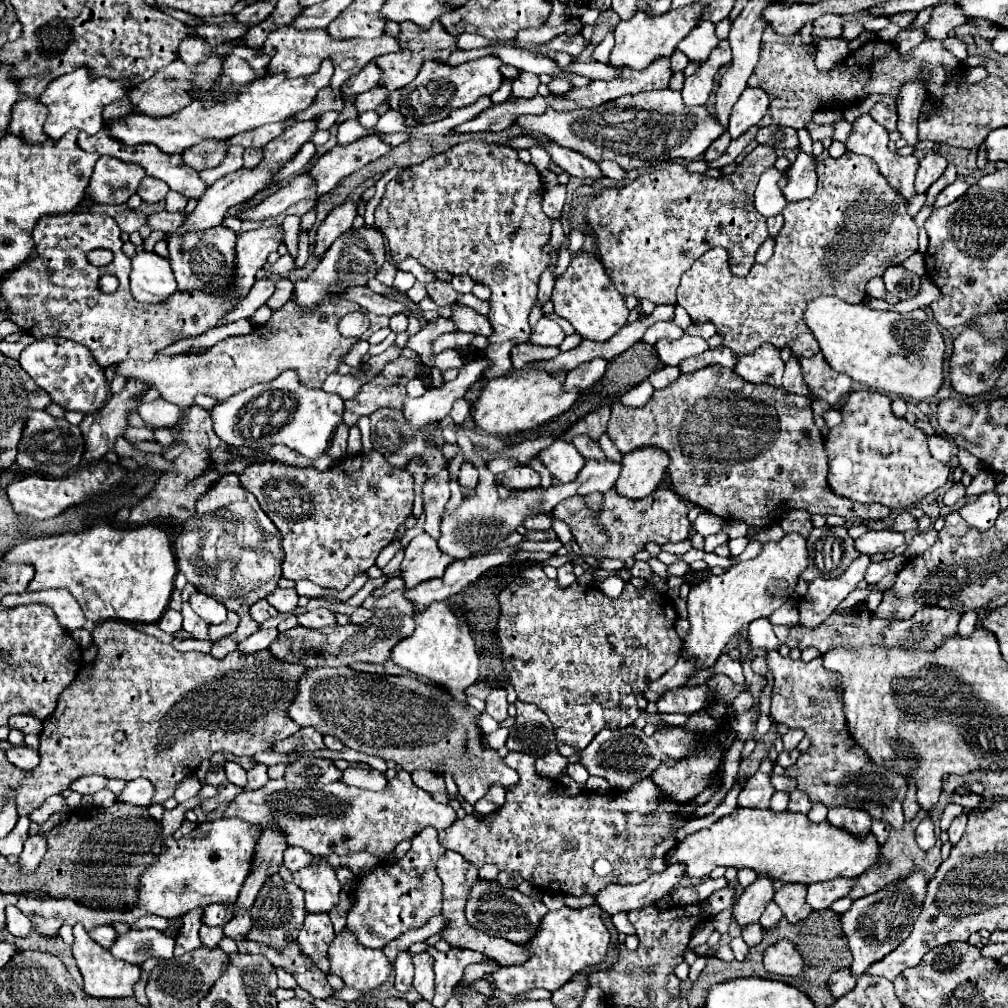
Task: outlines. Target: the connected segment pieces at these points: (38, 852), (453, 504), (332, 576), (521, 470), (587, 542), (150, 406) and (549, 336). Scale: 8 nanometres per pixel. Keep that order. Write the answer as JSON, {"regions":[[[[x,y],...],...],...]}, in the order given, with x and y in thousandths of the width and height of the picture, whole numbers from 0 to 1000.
{"regions":[[[[44,825],[38,827],[30,827],[30,831],[24,835],[24,843],[20,847],[18,857],[22,859],[24,865],[34,865],[42,853],[42,849],[46,847],[46,833],[44,833]]],[[[455,467],[448,472],[448,475],[445,478],[445,483],[447,487],[446,495],[441,502],[441,505],[444,508],[447,508],[448,506],[451,506],[454,502],[456,502],[459,496],[459,490],[457,484],[453,480],[454,471],[455,471]]],[[[375,448],[343,452],[333,458],[323,468],[315,468],[313,464],[294,464],[278,458],[260,458],[250,460],[238,470],[240,482],[250,488],[264,508],[264,512],[274,520],[280,530],[280,571],[286,575],[308,575],[321,583],[341,585],[351,571],[363,567],[377,546],[393,536],[395,522],[409,512],[411,500],[411,474],[403,466],[387,462],[381,452]]],[[[512,462],[500,468],[498,482],[504,486],[520,486],[520,484],[532,484],[536,480],[534,468],[530,468],[526,462]]],[[[653,484],[639,496],[623,496],[619,492],[611,492],[611,488],[605,486],[601,490],[601,498],[597,502],[595,512],[587,510],[581,504],[577,492],[567,492],[552,500],[548,512],[563,520],[579,552],[597,550],[601,554],[615,554],[615,556],[623,556],[631,548],[639,546],[641,538],[651,538],[653,542],[663,538],[677,538],[685,532],[687,526],[681,498],[663,484]]],[[[161,395],[151,397],[147,401],[139,401],[137,411],[147,423],[169,423],[171,425],[179,415],[175,401],[161,397]]],[[[538,313],[532,321],[532,327],[530,327],[526,339],[536,341],[536,343],[556,343],[560,333],[562,333],[560,327],[550,317]]]]}

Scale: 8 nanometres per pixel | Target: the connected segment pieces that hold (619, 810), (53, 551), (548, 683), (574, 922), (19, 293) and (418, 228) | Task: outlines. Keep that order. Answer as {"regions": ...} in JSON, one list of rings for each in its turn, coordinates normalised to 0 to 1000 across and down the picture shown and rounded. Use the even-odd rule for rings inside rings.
{"regions":[[[[504,746],[504,750],[500,752],[500,758],[504,758],[506,762],[510,762],[516,770],[516,774],[508,780],[502,782],[502,796],[496,804],[480,810],[480,812],[472,812],[472,810],[462,810],[460,813],[452,813],[446,821],[442,823],[437,823],[435,825],[435,835],[442,841],[442,843],[450,843],[457,847],[462,853],[471,858],[474,862],[478,860],[478,857],[492,857],[494,863],[510,863],[514,865],[522,875],[534,879],[536,883],[540,885],[558,885],[558,887],[565,887],[565,889],[579,889],[579,887],[591,887],[595,885],[599,879],[603,877],[633,877],[633,875],[639,875],[645,867],[653,867],[661,861],[659,857],[659,849],[661,845],[671,837],[671,825],[681,817],[681,813],[687,810],[687,806],[681,806],[675,798],[655,798],[655,782],[651,782],[651,778],[647,778],[647,772],[641,770],[639,774],[631,776],[627,782],[623,782],[619,786],[619,790],[611,784],[611,790],[601,790],[601,788],[591,788],[591,786],[577,786],[573,790],[565,790],[560,786],[558,778],[552,776],[552,774],[544,774],[544,772],[536,772],[531,763],[531,752],[526,748],[520,748],[520,746]]],[[[99,516],[93,524],[79,530],[58,530],[32,534],[16,540],[2,554],[8,560],[34,562],[30,587],[46,583],[65,583],[77,595],[83,611],[91,617],[123,615],[133,619],[153,619],[167,603],[175,554],[163,526],[153,520],[119,526]]],[[[526,560],[496,587],[494,595],[494,635],[500,663],[506,665],[506,679],[514,694],[532,698],[546,712],[558,750],[579,744],[599,722],[615,724],[629,718],[643,698],[635,688],[671,659],[675,647],[675,631],[669,625],[669,599],[645,581],[639,581],[635,587],[621,579],[615,593],[603,593],[591,581],[577,581],[573,577],[556,583],[552,575],[540,569],[536,560]]],[[[591,897],[575,903],[560,899],[552,905],[544,905],[538,911],[538,919],[532,931],[522,937],[528,944],[528,950],[516,958],[498,958],[494,964],[490,964],[490,976],[504,986],[520,986],[528,980],[540,980],[550,984],[560,978],[567,970],[567,966],[575,964],[581,958],[597,954],[603,944],[603,937],[605,925],[597,915],[595,901]]],[[[71,210],[71,212],[62,212],[62,214],[44,214],[36,222],[32,236],[36,240],[36,256],[30,256],[16,268],[8,272],[8,276],[2,280],[2,294],[8,300],[8,306],[12,308],[10,317],[14,317],[24,329],[32,331],[34,335],[46,335],[46,333],[65,333],[81,343],[85,343],[95,359],[105,365],[117,359],[123,359],[127,355],[135,357],[151,357],[157,347],[173,341],[179,335],[188,335],[196,333],[208,325],[214,323],[214,319],[228,308],[234,306],[236,300],[240,300],[248,286],[254,280],[254,268],[260,266],[268,250],[274,250],[278,242],[282,242],[282,228],[276,224],[268,226],[256,226],[242,230],[236,236],[234,242],[234,272],[232,272],[232,284],[218,290],[218,292],[198,292],[198,290],[175,290],[175,294],[169,294],[167,300],[163,302],[137,302],[131,292],[129,292],[129,256],[123,254],[121,250],[121,238],[119,238],[119,228],[113,216],[105,212],[87,212],[87,210]],[[93,246],[107,246],[113,252],[113,258],[107,264],[95,266],[85,258],[85,252]],[[101,272],[113,272],[119,278],[119,284],[113,292],[103,292],[97,286],[97,276]]],[[[466,139],[460,143],[452,143],[435,155],[427,155],[421,161],[407,165],[395,175],[391,175],[383,183],[379,202],[373,206],[373,226],[385,238],[385,248],[391,260],[413,256],[429,270],[464,272],[470,280],[480,282],[488,288],[484,317],[490,325],[490,331],[484,335],[486,343],[482,345],[480,355],[484,355],[490,363],[482,369],[484,373],[480,373],[464,387],[464,399],[476,391],[476,385],[484,377],[488,377],[490,373],[498,373],[502,367],[506,367],[508,343],[526,335],[524,312],[532,302],[534,278],[544,264],[546,254],[538,248],[546,236],[548,226],[546,216],[538,208],[538,192],[540,183],[536,179],[536,171],[528,163],[520,163],[510,147]]]]}

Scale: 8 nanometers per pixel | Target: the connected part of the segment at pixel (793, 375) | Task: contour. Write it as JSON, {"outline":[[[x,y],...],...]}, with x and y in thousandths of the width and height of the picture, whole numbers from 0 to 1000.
{"outline":[[[784,353],[784,357],[780,359],[780,367],[778,367],[778,375],[776,375],[776,385],[780,389],[786,389],[786,391],[802,393],[802,385],[798,383],[796,369],[794,369],[794,359],[792,359],[790,353]]]}

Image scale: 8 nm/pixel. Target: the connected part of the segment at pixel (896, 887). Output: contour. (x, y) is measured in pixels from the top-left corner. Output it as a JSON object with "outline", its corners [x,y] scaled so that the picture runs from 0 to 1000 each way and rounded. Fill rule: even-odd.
{"outline":[[[905,865],[903,869],[877,879],[873,885],[851,891],[847,899],[835,907],[835,923],[841,929],[841,937],[847,948],[843,958],[845,968],[851,970],[863,956],[875,952],[881,944],[897,935],[897,931],[905,925],[905,915],[909,915],[909,909],[913,909],[913,901],[919,891],[919,877],[919,865]]]}

